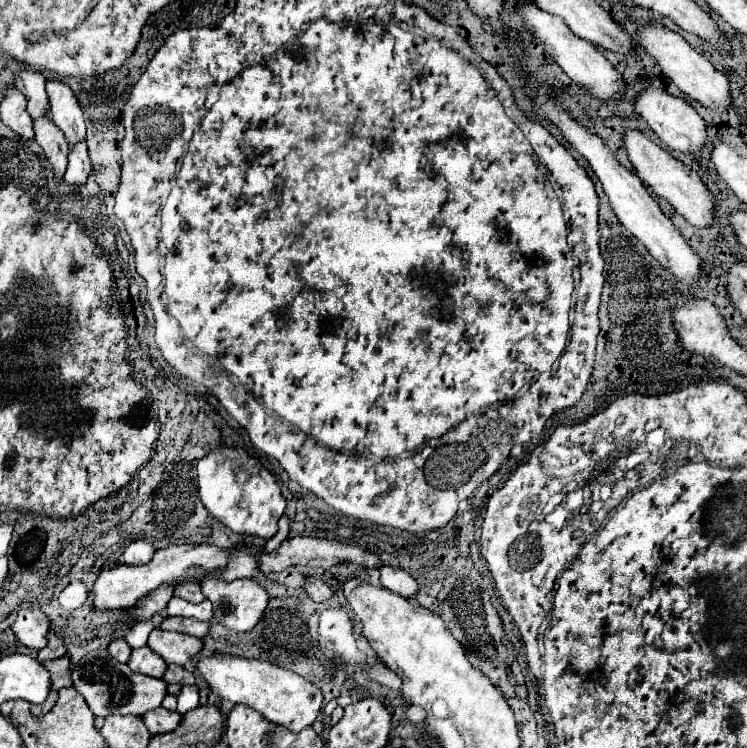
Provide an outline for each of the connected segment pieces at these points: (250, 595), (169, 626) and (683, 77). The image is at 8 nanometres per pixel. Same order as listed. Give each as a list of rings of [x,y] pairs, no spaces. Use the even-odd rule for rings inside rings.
[[[206,576],[202,580],[202,592],[212,602],[216,620],[222,626],[236,630],[236,632],[252,630],[258,624],[264,608],[268,606],[268,592],[258,582],[254,582],[252,578],[238,578],[232,582],[226,582],[226,580],[216,578],[216,576]]]
[[[168,616],[168,618],[162,620],[160,628],[164,628],[164,630],[174,630],[174,632],[184,632],[184,634],[190,634],[190,636],[196,636],[196,638],[204,638],[206,632],[198,632],[198,630],[208,630],[210,624],[208,624],[208,622],[194,620],[194,618]],[[200,634],[204,634],[204,636],[200,636]]]
[[[648,24],[638,28],[640,36],[638,42],[640,46],[644,46],[644,50],[658,62],[658,66],[662,68],[662,74],[666,78],[670,78],[686,96],[690,96],[692,100],[700,102],[706,108],[712,110],[726,110],[730,106],[730,84],[728,78],[718,72],[704,56],[700,56],[694,48],[690,48],[690,44],[676,32],[664,28],[662,24]]]

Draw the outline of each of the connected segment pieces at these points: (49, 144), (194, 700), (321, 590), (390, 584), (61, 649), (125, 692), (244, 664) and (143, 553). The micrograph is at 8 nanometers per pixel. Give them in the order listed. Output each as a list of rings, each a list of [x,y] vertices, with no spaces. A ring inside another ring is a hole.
[[[42,116],[34,120],[34,140],[42,146],[48,162],[54,168],[56,180],[60,182],[68,164],[70,146],[62,134],[62,130],[52,122],[50,116]]]
[[[194,685],[182,686],[180,694],[178,694],[178,712],[181,715],[186,714],[188,710],[198,706],[198,687]]]
[[[312,578],[310,586],[306,590],[308,590],[308,596],[314,602],[324,602],[324,600],[330,600],[334,596],[334,590],[328,584],[324,584],[322,580],[318,580],[318,578]]]
[[[392,566],[380,568],[380,584],[382,588],[400,594],[404,598],[412,598],[418,592],[418,582],[410,574],[406,574],[406,570],[392,568]]]
[[[50,632],[48,634],[48,646],[38,650],[38,660],[48,662],[48,660],[56,660],[56,658],[60,658],[64,654],[66,654],[66,646],[64,646],[62,638],[56,632]]]
[[[106,648],[92,650],[82,660],[78,660],[72,666],[72,680],[74,680],[74,688],[86,698],[94,716],[108,716],[108,714],[142,716],[144,712],[150,712],[162,704],[168,688],[168,682],[132,672],[126,664],[116,662]]]
[[[216,654],[200,660],[198,674],[208,682],[210,690],[218,694],[222,700],[230,704],[244,704],[252,710],[258,710],[270,722],[282,724],[292,732],[300,732],[312,726],[322,710],[324,696],[318,686],[290,670],[266,666],[266,662],[262,660],[244,660]]]
[[[136,540],[132,544],[128,544],[128,548],[122,554],[122,562],[128,566],[140,566],[140,564],[148,564],[150,558],[154,554],[152,544],[144,542],[144,540]]]

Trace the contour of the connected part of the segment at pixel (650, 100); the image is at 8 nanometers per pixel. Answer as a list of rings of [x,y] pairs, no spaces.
[[[650,88],[640,92],[640,96],[636,98],[636,112],[646,120],[646,124],[656,132],[656,136],[670,148],[676,152],[684,152],[684,154],[696,154],[706,146],[706,122],[698,116],[698,112],[682,98],[670,96],[666,90],[658,90],[658,88]]]

